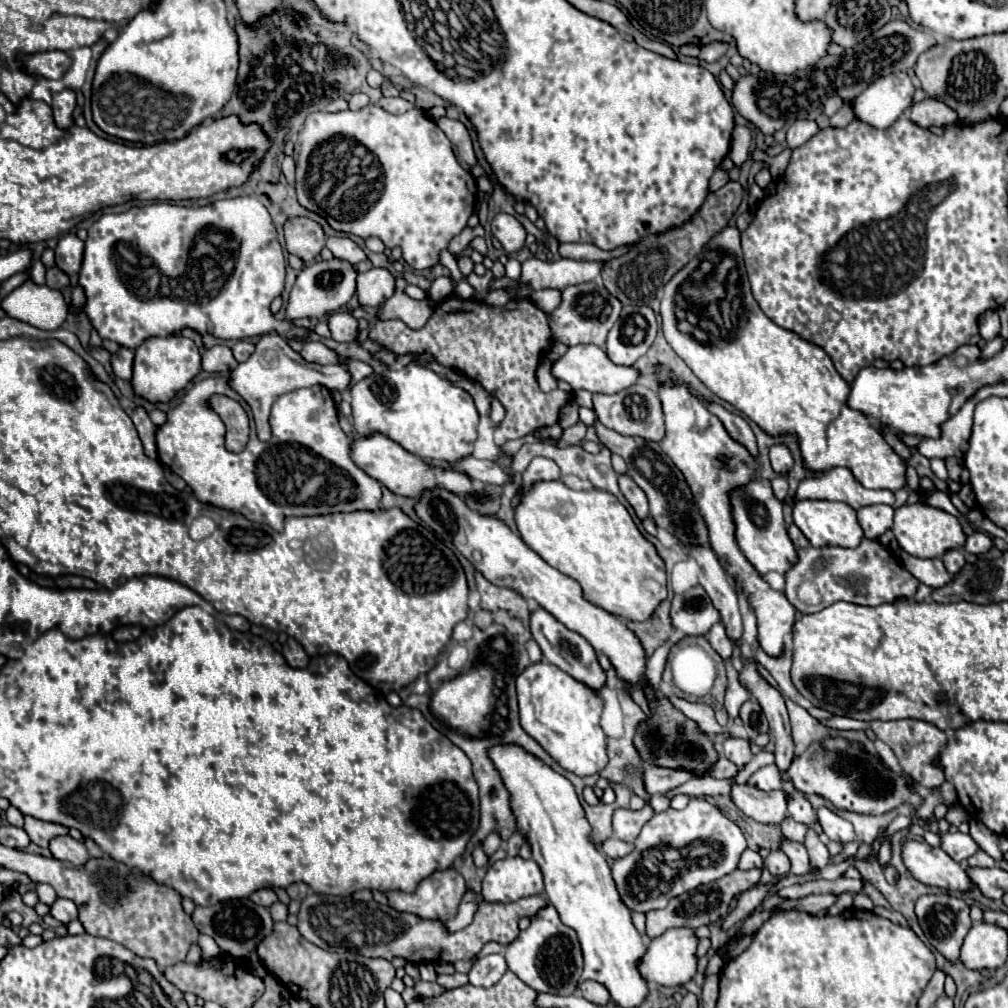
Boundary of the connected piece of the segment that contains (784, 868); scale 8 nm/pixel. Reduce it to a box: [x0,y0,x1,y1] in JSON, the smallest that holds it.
[764,850,790,878]

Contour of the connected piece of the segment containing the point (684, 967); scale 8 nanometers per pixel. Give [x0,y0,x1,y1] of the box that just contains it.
[640,928,698,986]

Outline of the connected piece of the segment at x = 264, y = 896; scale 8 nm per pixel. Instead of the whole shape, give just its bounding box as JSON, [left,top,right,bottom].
[250,888,278,908]

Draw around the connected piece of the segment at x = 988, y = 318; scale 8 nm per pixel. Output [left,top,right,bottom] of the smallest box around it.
[980,310,1000,340]

